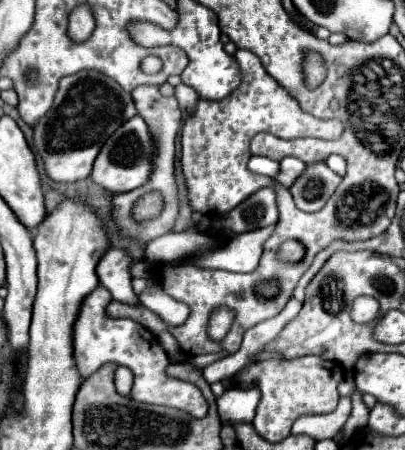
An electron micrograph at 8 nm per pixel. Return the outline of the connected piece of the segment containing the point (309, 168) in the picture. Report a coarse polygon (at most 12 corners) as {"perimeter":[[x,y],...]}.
{"perimeter":[[326,161],[306,165],[290,193],[304,211],[318,211],[342,183]]}

